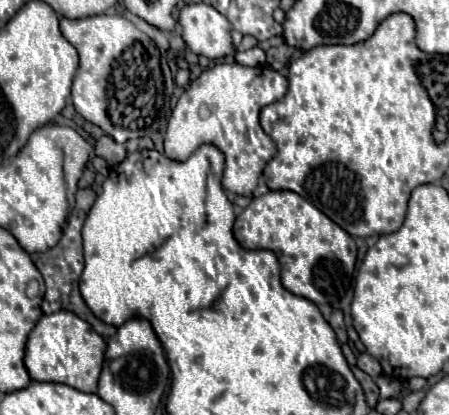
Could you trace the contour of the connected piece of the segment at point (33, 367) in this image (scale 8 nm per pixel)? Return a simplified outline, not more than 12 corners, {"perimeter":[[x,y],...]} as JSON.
{"perimeter":[[72,312],[42,316],[32,380],[96,392],[104,338]]}

